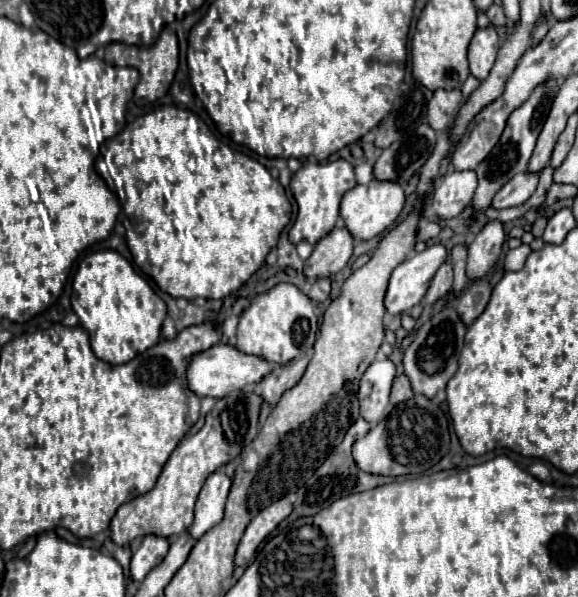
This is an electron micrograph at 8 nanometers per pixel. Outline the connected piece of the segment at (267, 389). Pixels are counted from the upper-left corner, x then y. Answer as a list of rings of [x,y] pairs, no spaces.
[[[301,357],[297,361],[293,361],[293,365],[289,365],[289,369],[281,369],[279,365],[273,367],[273,371],[269,375],[265,375],[257,387],[255,387],[255,393],[261,395],[261,399],[265,403],[269,403],[271,407],[277,405],[277,401],[281,399],[281,395],[291,389],[293,385],[299,383],[299,379],[303,377],[305,369],[307,369],[307,363],[309,359],[307,357]]]

